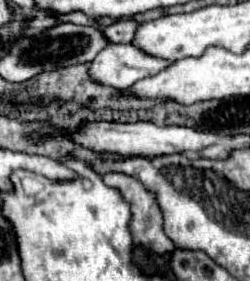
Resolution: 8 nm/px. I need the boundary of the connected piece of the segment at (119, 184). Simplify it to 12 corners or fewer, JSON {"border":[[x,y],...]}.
{"border":[[106,174],[130,204],[130,232],[154,254],[176,250],[152,192],[126,174]]}

